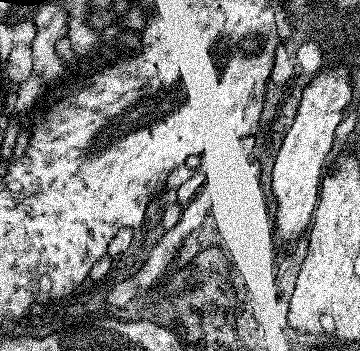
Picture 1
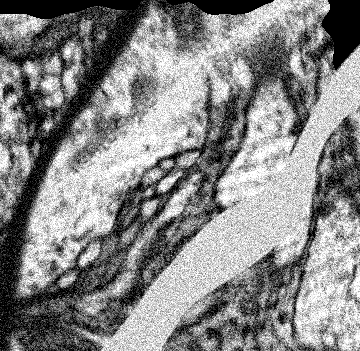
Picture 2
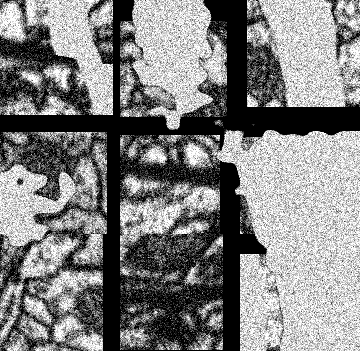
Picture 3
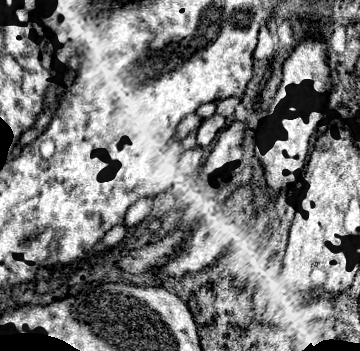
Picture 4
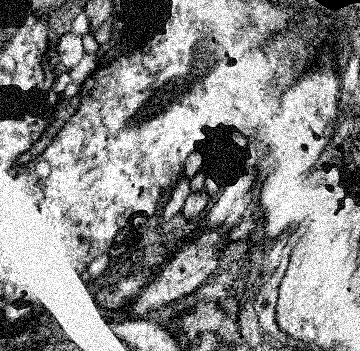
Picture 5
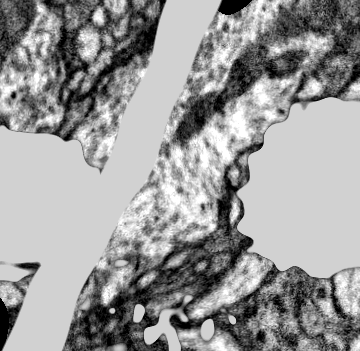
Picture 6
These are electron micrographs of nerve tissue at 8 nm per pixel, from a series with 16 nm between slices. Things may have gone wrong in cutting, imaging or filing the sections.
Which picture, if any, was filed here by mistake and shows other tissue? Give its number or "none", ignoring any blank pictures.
3

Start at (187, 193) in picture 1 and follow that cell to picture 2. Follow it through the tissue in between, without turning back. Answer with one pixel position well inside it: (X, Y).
(165, 187)

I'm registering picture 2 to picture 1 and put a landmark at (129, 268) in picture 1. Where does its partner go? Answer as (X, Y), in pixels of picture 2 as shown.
(100, 278)

